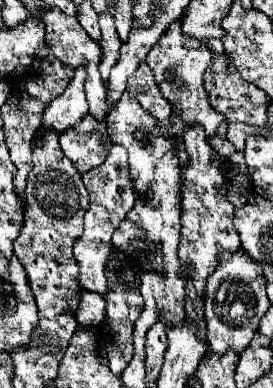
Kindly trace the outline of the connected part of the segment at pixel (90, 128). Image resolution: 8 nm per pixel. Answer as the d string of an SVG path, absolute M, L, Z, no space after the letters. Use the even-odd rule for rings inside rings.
M84 116L76 126L60 134L60 146L64 156L76 164L76 170L80 170L80 174L84 174L104 164L112 142L108 138L106 122L100 126L100 122L94 118Z

